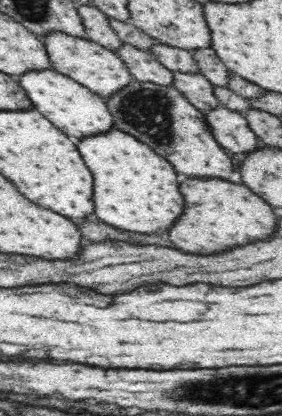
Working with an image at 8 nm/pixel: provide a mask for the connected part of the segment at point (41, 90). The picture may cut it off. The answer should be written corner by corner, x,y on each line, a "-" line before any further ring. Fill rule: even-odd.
45,68
45,70
31,70
25,74
19,74
16,78
35,110
71,138
79,139
83,136
107,132
113,128
113,117
107,108
105,98
69,76
53,68

